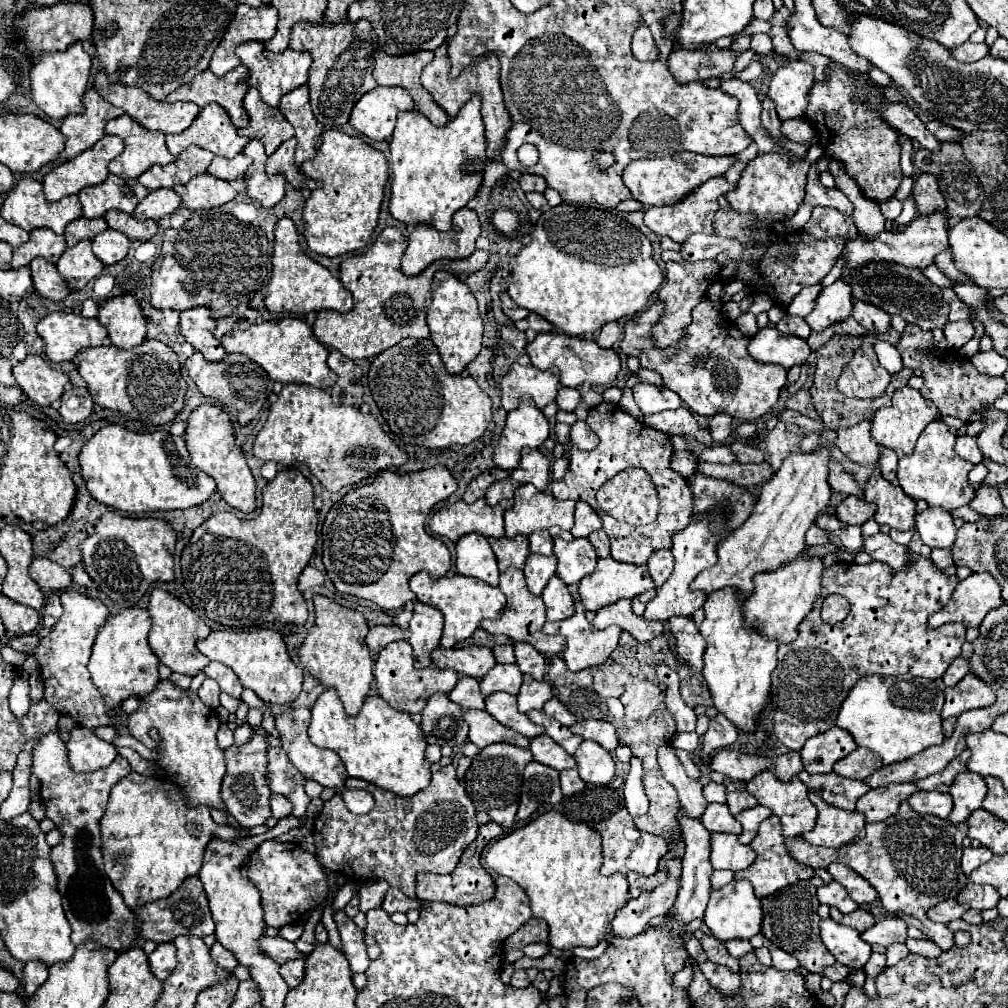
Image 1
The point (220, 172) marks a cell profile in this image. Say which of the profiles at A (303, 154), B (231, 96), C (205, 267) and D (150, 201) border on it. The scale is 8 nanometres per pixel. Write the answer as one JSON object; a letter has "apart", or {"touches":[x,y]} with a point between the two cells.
{"A":"apart","B":"apart","C":"apart","D":"apart"}

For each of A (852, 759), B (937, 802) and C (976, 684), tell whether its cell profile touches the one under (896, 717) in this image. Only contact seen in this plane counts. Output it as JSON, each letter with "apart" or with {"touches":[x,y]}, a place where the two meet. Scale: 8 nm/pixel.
{"A":{"touches":[873,751]},"B":"apart","C":{"touches":[943,704]}}

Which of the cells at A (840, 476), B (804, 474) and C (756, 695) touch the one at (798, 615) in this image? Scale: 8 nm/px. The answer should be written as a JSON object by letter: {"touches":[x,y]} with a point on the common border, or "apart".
{"A":"apart","B":{"touches":[768,571]},"C":{"touches":[754,627]}}

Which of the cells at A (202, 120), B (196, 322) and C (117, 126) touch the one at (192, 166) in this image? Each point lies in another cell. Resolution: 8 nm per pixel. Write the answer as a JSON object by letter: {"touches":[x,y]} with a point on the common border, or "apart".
{"A":{"touches":[196,146]},"B":"apart","C":{"touches":[156,164]}}

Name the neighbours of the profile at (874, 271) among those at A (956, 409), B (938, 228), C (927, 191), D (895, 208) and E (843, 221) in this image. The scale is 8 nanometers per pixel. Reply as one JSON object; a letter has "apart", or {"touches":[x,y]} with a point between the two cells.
{"A":{"touches":[919,327]},"B":{"touches":[885,261]},"C":"apart","D":"apart","E":"apart"}

